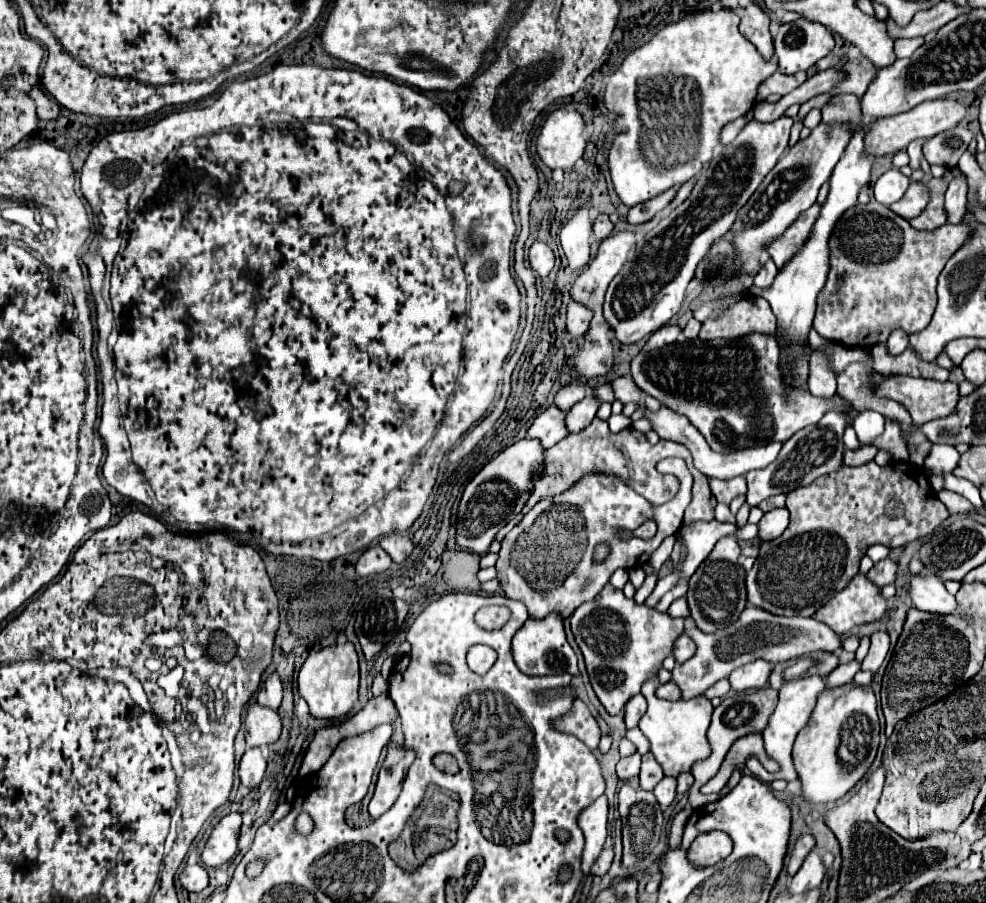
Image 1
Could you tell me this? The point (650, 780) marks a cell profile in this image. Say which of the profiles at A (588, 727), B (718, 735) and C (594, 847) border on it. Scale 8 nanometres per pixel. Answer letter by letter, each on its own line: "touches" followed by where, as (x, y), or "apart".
A: apart
B: apart
C: apart

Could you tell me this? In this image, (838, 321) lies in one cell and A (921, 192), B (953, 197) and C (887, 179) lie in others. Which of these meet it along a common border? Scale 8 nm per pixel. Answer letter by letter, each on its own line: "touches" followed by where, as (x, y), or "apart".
A: touches (898, 215)
B: touches (953, 223)
C: touches (882, 203)

